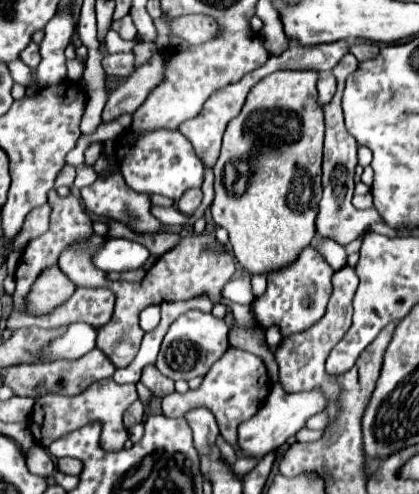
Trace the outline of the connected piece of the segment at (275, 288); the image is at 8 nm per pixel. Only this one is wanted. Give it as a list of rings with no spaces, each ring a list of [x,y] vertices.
[[[303,249],[299,253],[299,259],[295,259],[291,267],[283,267],[283,271],[271,271],[271,275],[267,275],[267,291],[253,301],[257,321],[263,327],[277,325],[283,337],[307,331],[307,327],[313,327],[313,323],[317,323],[327,311],[333,273],[335,271],[323,261],[323,257],[315,249]]]

